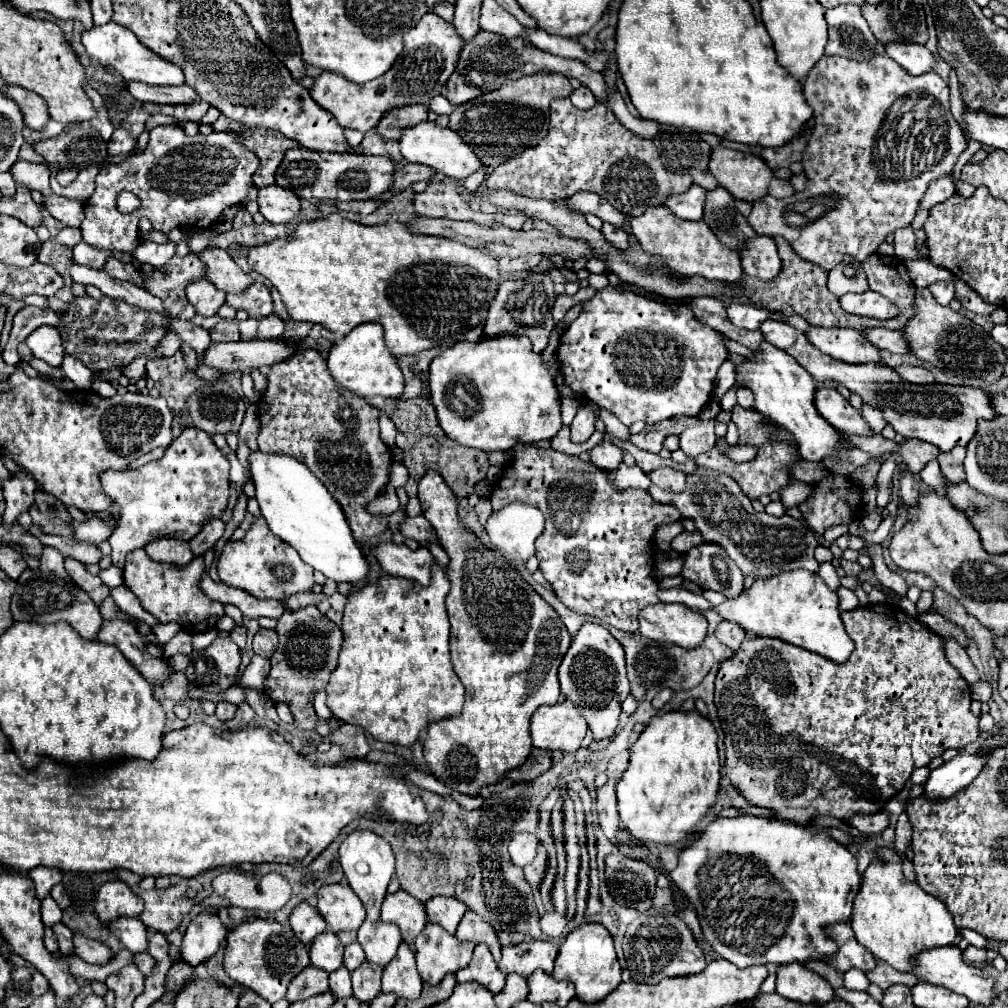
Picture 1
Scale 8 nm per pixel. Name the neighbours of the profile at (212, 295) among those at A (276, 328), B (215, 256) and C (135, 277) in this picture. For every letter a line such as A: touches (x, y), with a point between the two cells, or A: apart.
A: apart
B: touches (215, 285)
C: apart

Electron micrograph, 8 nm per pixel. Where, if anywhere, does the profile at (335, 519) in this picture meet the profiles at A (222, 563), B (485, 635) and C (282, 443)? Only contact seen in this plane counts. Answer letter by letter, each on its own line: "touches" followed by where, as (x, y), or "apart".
A: touches (286, 543)
B: apart
C: touches (321, 483)

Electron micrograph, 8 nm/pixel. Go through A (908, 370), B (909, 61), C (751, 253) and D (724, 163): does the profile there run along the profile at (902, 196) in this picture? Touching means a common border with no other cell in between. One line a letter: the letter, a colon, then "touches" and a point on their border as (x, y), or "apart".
A: apart
B: touches (905, 68)
C: touches (763, 234)
D: touches (759, 198)

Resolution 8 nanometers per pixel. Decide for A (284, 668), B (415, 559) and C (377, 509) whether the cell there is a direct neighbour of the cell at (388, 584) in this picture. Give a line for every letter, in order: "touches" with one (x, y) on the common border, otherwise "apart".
A: touches (337, 656)
B: touches (412, 579)
C: apart

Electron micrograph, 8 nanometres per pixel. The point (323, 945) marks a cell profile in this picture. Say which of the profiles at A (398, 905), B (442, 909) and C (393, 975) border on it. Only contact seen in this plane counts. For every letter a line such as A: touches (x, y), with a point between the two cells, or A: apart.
A: apart
B: apart
C: apart

